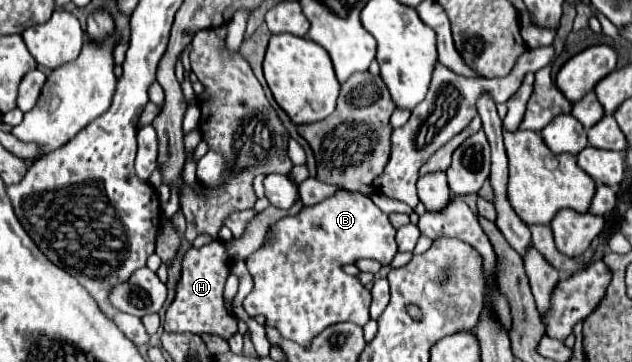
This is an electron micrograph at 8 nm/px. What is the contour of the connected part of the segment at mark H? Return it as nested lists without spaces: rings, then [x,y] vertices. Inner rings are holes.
[[[215,239],[209,245],[199,249],[191,247],[183,257],[183,271],[181,281],[177,283],[177,295],[171,307],[165,313],[165,331],[167,333],[213,333],[223,339],[229,339],[237,331],[237,319],[227,313],[223,301],[223,287],[225,279],[229,277],[231,259],[225,249],[225,243]]]

